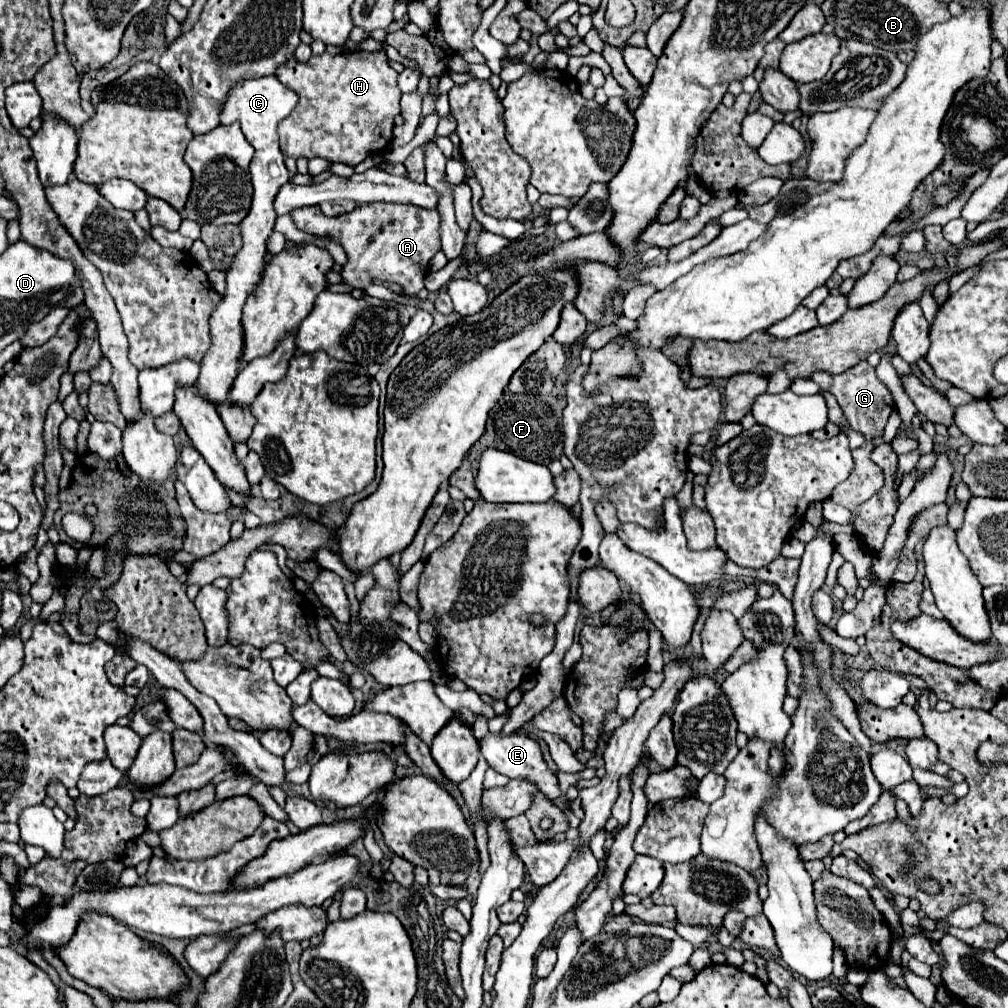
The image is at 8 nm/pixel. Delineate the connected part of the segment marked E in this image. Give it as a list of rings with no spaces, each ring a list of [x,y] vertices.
[[[501,731],[499,733],[487,733],[487,737],[481,739],[481,757],[489,763],[489,767],[493,767],[495,771],[507,775],[507,777],[525,777],[529,781],[533,781],[539,791],[543,791],[551,803],[555,803],[557,807],[565,807],[567,805],[567,797],[563,797],[559,793],[559,785],[557,785],[557,777],[553,775],[553,771],[547,767],[547,763],[543,761],[543,755],[541,755],[541,749],[539,749],[539,743],[529,737],[529,735],[521,735],[521,733],[511,733],[511,735],[503,735]]]

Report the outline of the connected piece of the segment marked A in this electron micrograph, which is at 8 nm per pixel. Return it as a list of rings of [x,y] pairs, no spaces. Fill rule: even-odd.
[[[383,201],[361,203],[357,209],[337,215],[337,217],[327,217],[327,215],[323,215],[323,211],[317,205],[311,205],[311,207],[297,207],[289,215],[293,215],[293,223],[297,225],[297,229],[301,229],[305,233],[321,235],[321,237],[333,237],[337,243],[343,245],[343,249],[347,253],[347,263],[341,269],[343,283],[347,283],[351,287],[359,287],[359,289],[371,285],[373,279],[379,279],[379,281],[389,281],[389,283],[401,285],[405,295],[417,295],[425,287],[425,277],[429,273],[429,261],[441,249],[441,245],[439,245],[439,223],[441,223],[439,213],[421,209],[417,205],[383,203]]]

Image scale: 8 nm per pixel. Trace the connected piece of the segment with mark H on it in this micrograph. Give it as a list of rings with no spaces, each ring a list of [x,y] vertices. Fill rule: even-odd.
[[[385,49],[381,51],[355,51],[355,53],[341,53],[341,55],[329,55],[323,53],[319,57],[311,57],[309,63],[299,63],[295,59],[289,59],[281,69],[277,69],[277,79],[287,85],[289,89],[297,91],[299,103],[293,113],[281,121],[279,125],[279,137],[281,137],[281,151],[285,155],[297,157],[325,157],[333,163],[347,163],[357,165],[367,155],[373,155],[377,151],[387,151],[391,145],[391,131],[393,131],[393,119],[399,115],[399,99],[401,91],[397,87],[397,71],[389,65],[389,57]]]

